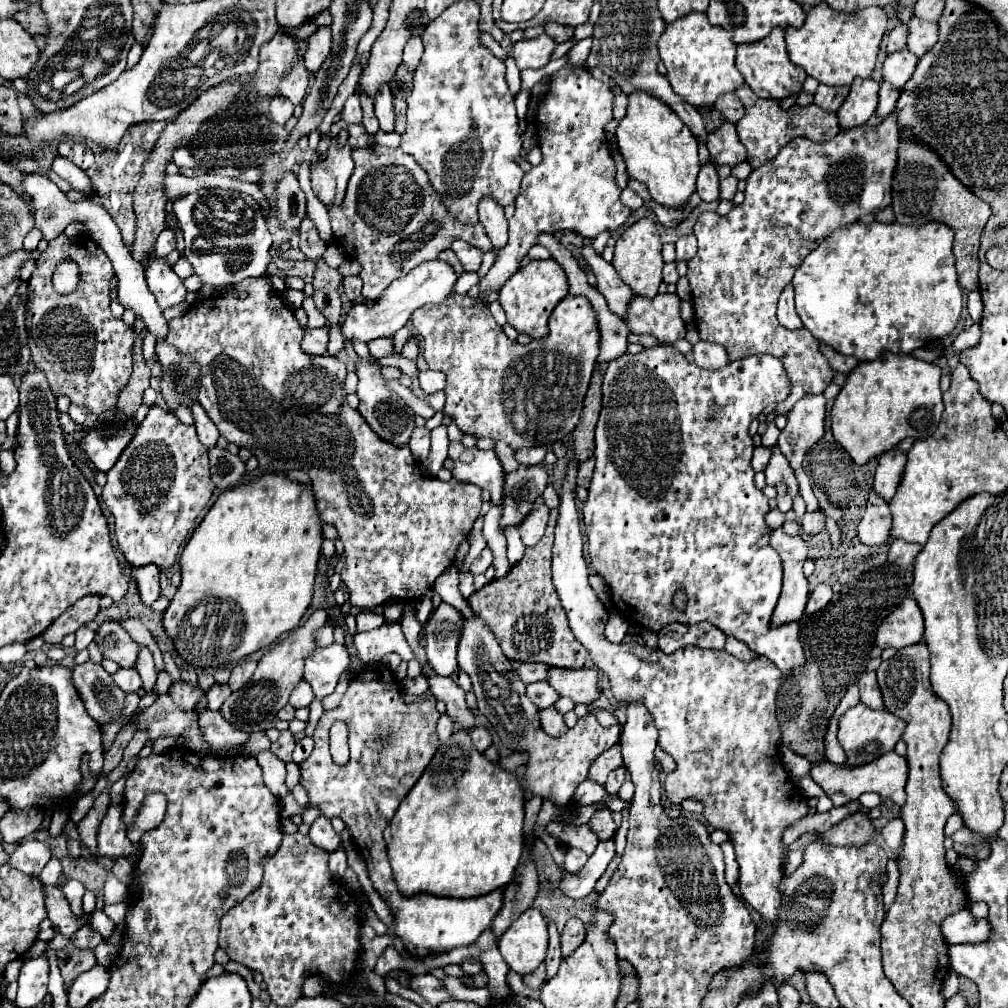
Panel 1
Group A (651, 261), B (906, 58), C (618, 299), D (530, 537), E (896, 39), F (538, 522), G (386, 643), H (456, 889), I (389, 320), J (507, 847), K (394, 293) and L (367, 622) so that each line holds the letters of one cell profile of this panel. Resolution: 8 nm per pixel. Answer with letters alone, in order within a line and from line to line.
A
B
C
D F
E
G
H J
I K
L

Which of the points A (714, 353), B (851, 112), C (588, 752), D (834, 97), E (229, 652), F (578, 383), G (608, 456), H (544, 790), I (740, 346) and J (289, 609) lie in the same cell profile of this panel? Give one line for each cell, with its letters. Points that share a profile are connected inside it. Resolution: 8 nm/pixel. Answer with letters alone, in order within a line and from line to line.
A
B
C H
D
E J
F
G
I

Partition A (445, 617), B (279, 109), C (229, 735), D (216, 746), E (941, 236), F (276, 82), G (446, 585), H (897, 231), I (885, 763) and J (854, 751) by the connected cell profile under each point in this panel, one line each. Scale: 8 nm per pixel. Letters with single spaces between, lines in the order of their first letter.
A
B
C D
E H
F
G
I
J

